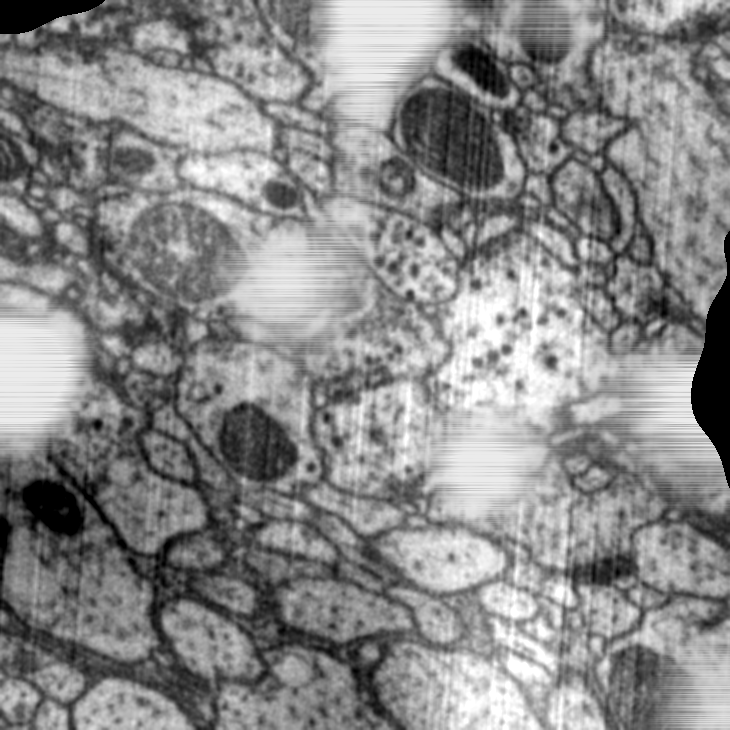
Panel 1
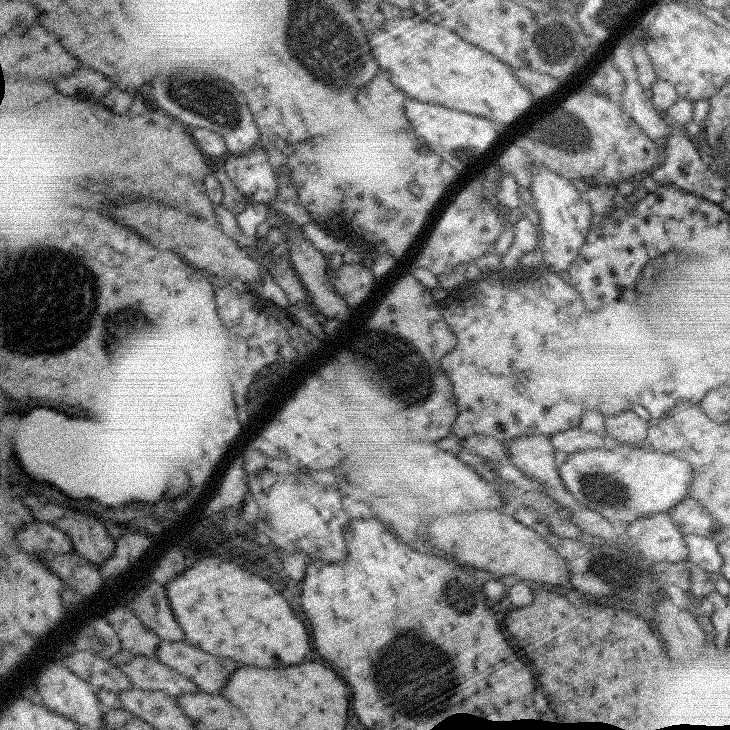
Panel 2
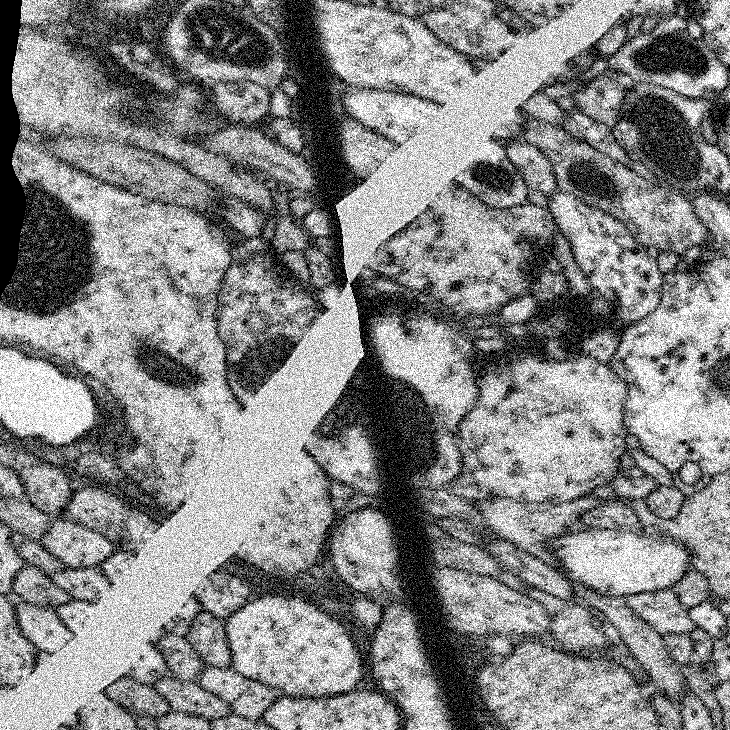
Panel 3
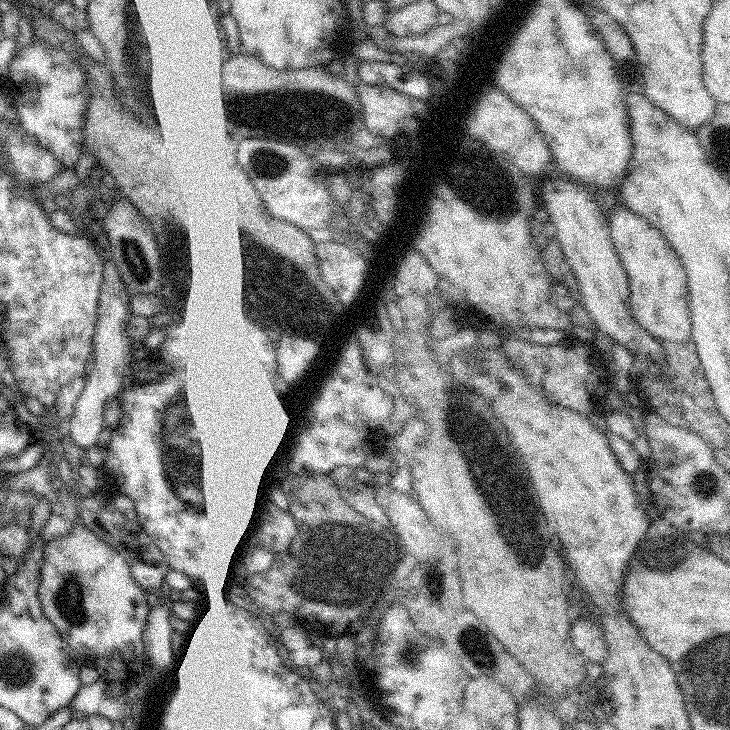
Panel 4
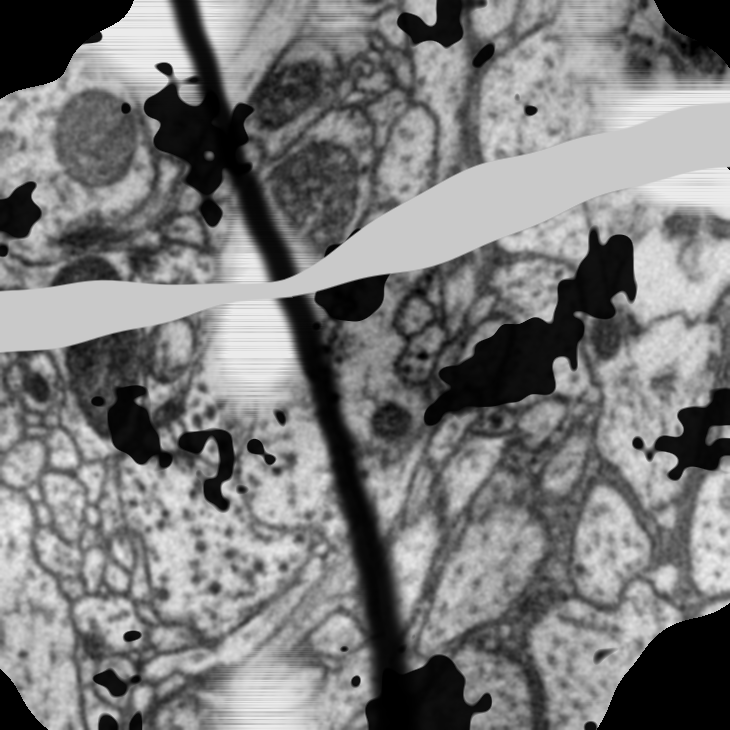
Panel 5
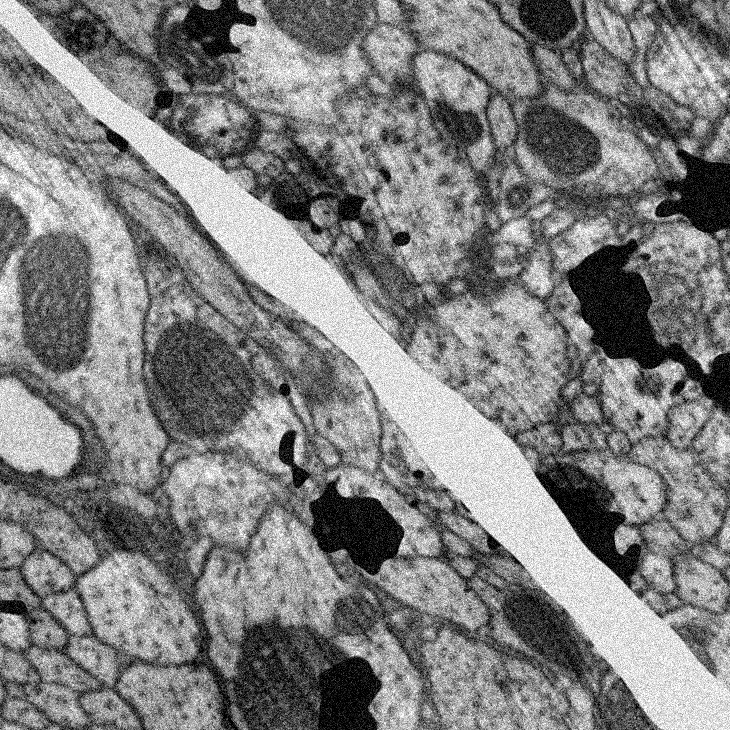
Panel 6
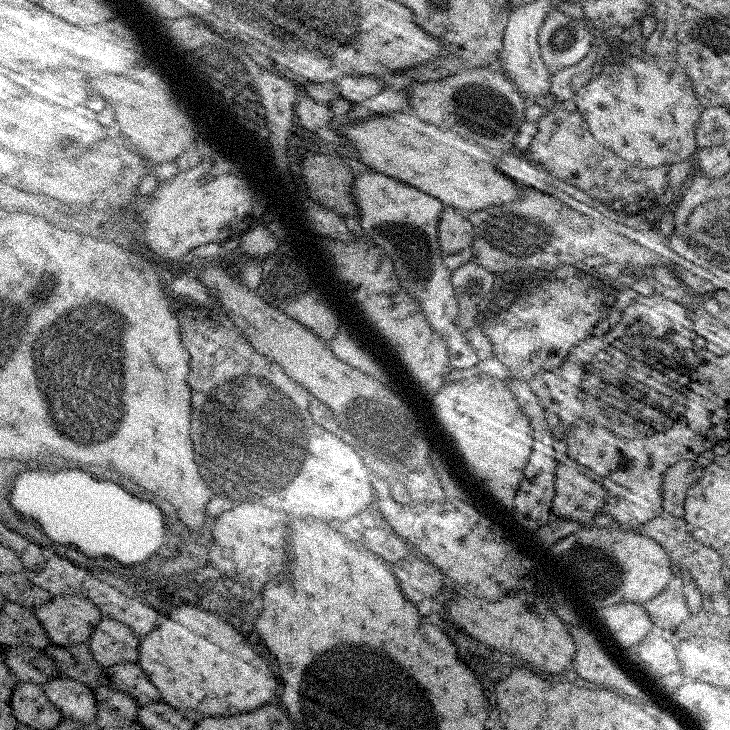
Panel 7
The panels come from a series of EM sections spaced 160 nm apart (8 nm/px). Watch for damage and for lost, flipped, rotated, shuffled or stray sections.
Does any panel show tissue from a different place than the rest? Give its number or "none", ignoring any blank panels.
4

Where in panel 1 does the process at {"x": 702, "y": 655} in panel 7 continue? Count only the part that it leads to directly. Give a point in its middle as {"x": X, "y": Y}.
{"x": 607, "y": 612}

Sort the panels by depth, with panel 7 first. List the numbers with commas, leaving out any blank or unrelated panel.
7, 6, 2, 3, 1, 5

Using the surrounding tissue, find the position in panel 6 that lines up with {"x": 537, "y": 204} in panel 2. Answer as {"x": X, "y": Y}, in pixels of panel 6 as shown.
{"x": 519, "y": 216}

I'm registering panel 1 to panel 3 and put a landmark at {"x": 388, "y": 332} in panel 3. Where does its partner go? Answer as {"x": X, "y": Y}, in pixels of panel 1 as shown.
{"x": 231, "y": 365}

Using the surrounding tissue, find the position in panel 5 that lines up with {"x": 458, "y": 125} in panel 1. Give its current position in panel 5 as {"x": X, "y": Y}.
{"x": 87, "y": 366}

